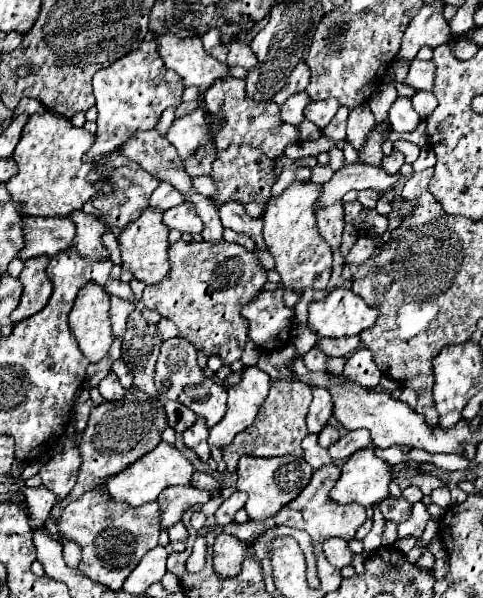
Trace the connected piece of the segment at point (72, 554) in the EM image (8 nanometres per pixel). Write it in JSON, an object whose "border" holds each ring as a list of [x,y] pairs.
{"border":[[[62,539],[62,547],[64,547],[64,559],[70,567],[78,567],[80,563],[80,545],[76,545],[74,541],[66,541]]]}

